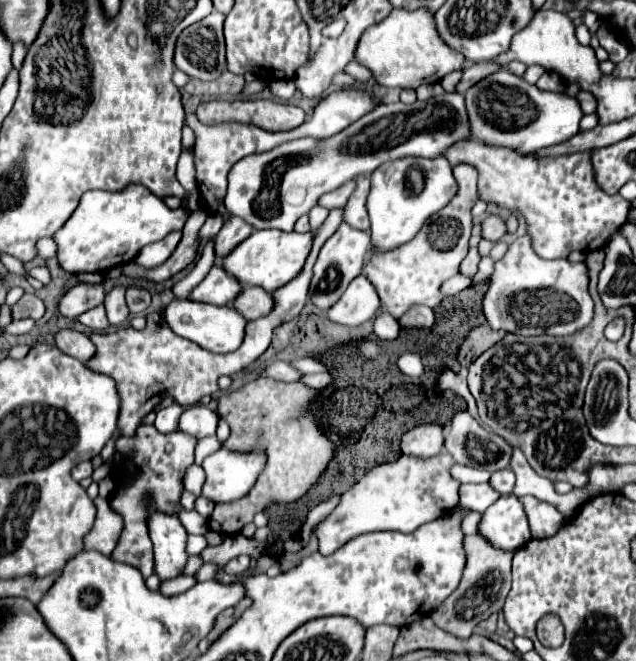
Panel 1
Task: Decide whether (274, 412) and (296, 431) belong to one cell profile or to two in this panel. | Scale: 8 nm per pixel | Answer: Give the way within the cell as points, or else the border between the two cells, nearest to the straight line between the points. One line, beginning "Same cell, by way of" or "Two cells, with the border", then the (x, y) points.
Same cell, by way of (285, 421)

